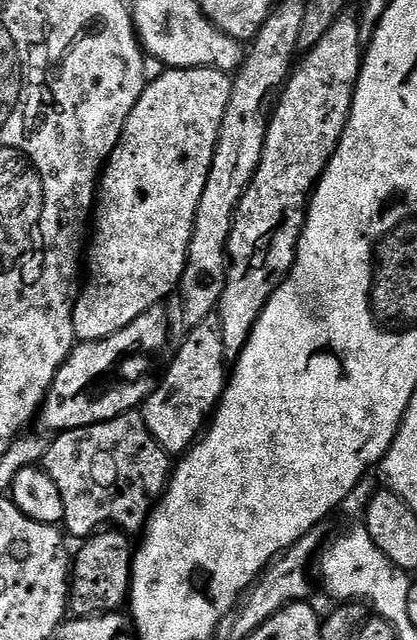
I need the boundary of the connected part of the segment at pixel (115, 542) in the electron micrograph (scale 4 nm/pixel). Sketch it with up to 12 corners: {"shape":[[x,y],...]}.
{"shape":[[102,530],[74,553],[74,617],[126,603],[132,543]]}

